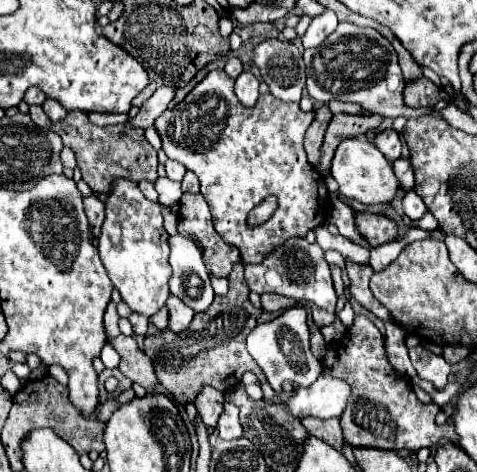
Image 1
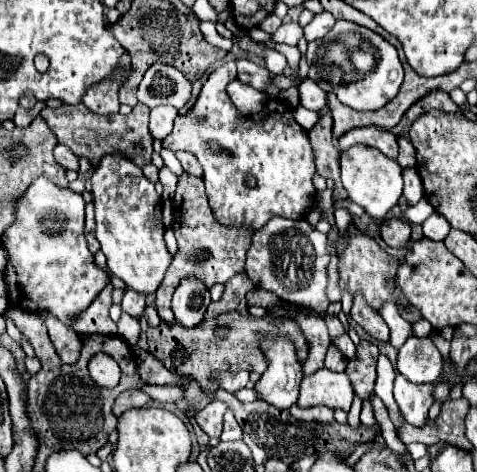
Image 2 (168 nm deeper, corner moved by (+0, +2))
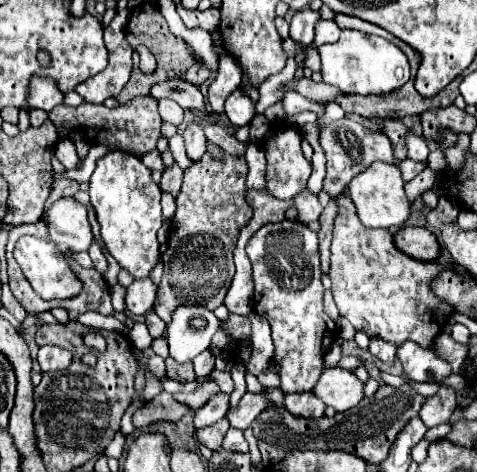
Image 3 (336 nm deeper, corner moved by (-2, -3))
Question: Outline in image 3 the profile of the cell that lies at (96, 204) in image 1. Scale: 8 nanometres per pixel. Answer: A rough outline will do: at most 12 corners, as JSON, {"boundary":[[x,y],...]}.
{"boundary":[[96,240],[88,250],[94,268],[104,274],[108,268],[106,256]]}

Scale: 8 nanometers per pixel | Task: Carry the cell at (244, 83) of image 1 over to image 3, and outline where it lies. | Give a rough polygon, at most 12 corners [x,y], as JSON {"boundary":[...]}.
{"boundary":[[234,90],[224,104],[224,114],[234,126],[254,118],[254,102]]}

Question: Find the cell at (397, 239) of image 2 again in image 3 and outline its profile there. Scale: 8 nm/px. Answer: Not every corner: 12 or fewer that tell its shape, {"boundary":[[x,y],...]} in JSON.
{"boundary":[[402,228],[396,246],[416,260],[438,260],[442,246],[428,228]]}

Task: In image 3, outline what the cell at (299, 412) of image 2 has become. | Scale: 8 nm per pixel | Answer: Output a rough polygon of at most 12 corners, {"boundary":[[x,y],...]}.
{"boundary":[[312,392],[284,394],[284,406],[304,418],[320,418],[324,402]]}

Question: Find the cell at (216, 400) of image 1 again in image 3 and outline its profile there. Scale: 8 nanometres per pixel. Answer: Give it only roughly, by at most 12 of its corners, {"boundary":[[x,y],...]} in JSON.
{"boundary":[[228,420],[198,430],[196,438],[210,450],[222,446]]}

